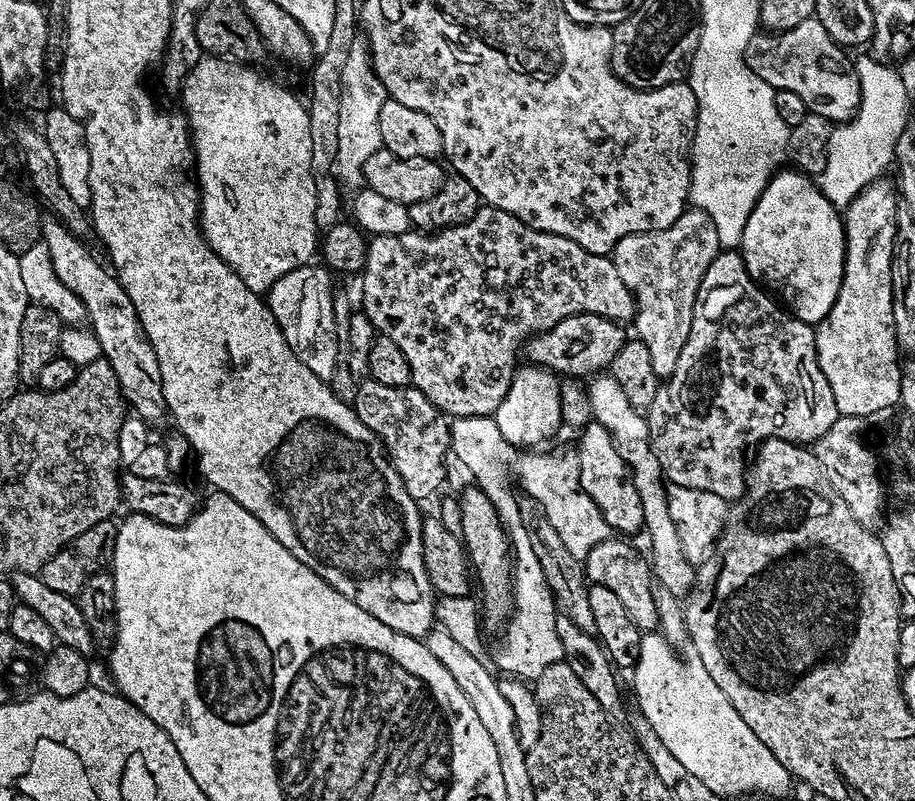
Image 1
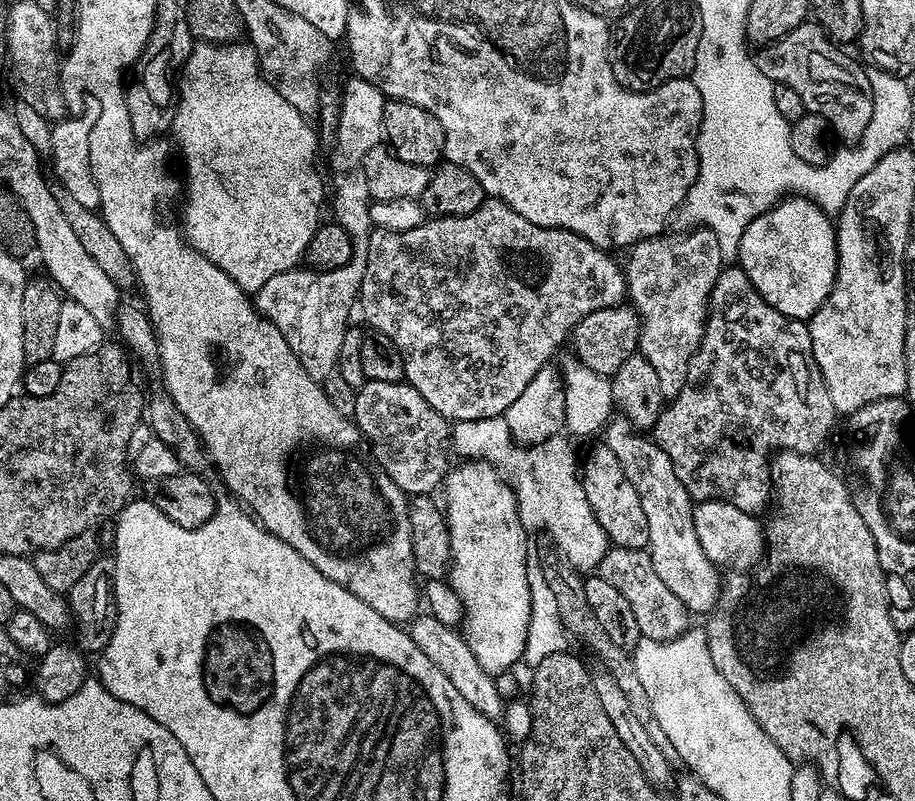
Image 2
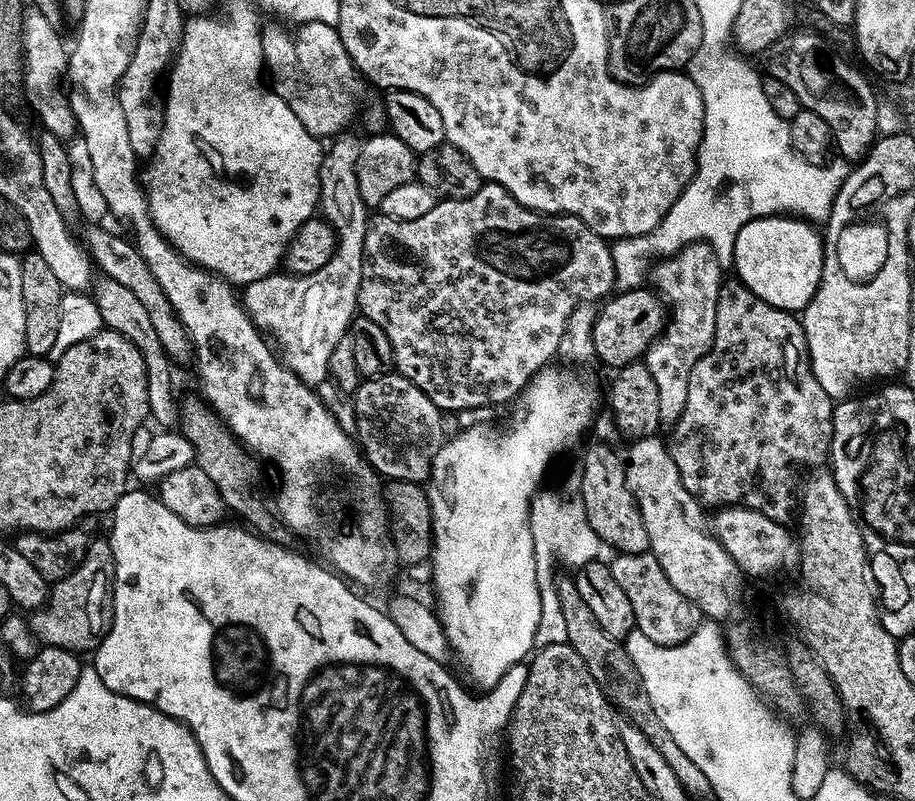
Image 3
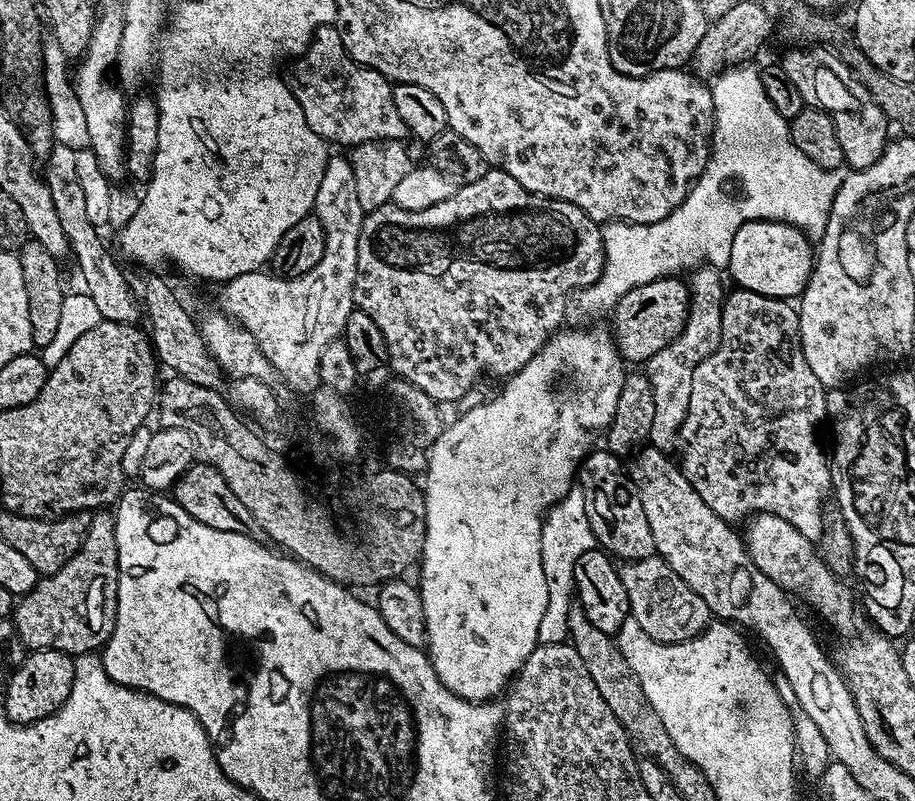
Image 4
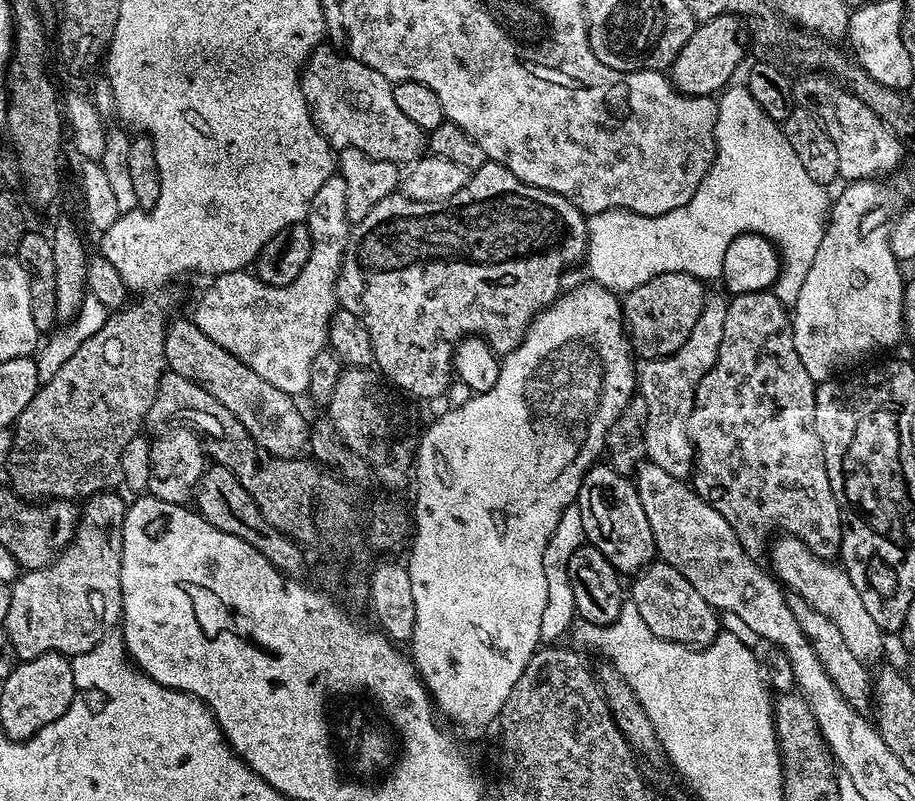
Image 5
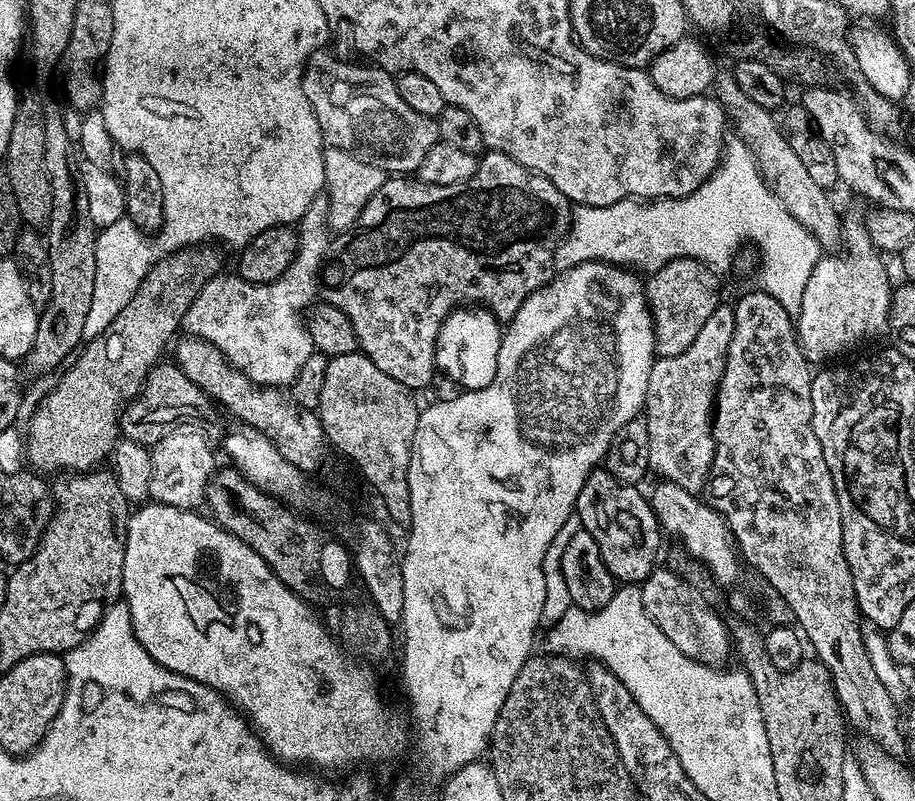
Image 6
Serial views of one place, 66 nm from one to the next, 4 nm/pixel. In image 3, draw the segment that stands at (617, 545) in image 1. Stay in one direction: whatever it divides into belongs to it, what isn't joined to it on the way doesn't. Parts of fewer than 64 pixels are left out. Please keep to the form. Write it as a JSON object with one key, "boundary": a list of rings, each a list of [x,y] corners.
{"boundary":[[[651,551],[640,552],[637,556],[616,554],[613,557],[610,567],[614,582],[622,586],[626,598],[630,598],[630,606],[634,606],[636,631],[646,634],[646,638],[658,646],[674,646],[689,640],[702,622],[701,610],[694,606],[694,602],[690,602],[690,598],[674,590],[662,566],[658,566],[658,558],[654,558]]]}

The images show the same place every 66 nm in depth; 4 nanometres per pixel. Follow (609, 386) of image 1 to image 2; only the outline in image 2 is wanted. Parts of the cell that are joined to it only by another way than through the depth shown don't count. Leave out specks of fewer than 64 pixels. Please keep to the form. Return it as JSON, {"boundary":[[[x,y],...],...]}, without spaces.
{"boundary":[[[621,414],[613,415],[603,433],[603,443],[614,450],[614,458],[622,462],[626,478],[638,490],[642,510],[646,513],[646,526],[650,526],[647,551],[652,554],[654,570],[677,598],[687,606],[689,613],[707,614],[716,604],[722,587],[721,577],[716,577],[718,568],[703,552],[695,528],[692,525],[694,501],[688,491],[678,482],[670,458],[659,448],[655,440],[647,435],[638,434],[631,422]]]}

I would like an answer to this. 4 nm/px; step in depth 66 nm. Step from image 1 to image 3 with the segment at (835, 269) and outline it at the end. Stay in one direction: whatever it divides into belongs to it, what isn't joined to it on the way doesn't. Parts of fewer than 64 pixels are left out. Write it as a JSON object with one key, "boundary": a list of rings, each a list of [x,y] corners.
{"boundary":[[[785,214],[782,216],[763,216],[757,220],[751,220],[746,222],[746,226],[742,226],[742,230],[738,230],[738,238],[734,238],[734,250],[732,251],[732,263],[731,267],[736,268],[736,276],[743,287],[750,289],[752,293],[758,298],[762,298],[762,302],[766,302],[770,306],[774,306],[778,310],[783,312],[791,312],[793,314],[800,314],[804,308],[814,298],[815,291],[818,290],[820,279],[823,274],[823,262],[824,262],[824,236],[818,231],[816,233],[817,225],[809,222],[801,217],[791,214]]]}

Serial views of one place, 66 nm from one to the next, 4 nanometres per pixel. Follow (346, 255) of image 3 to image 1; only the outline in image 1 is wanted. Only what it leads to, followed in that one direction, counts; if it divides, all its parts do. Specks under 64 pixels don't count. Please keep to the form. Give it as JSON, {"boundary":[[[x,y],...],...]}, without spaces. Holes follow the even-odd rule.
{"boundary":[[[357,38],[344,63],[341,78],[341,106],[339,107],[338,154],[334,157],[332,173],[345,189],[365,187],[364,163],[370,154],[382,147],[382,130],[378,130],[378,114],[382,114],[384,101],[389,94],[382,86],[378,74],[372,69],[372,54],[367,43]],[[312,267],[296,268],[278,278],[278,282],[274,282],[272,289],[266,293],[266,303],[298,358],[315,376],[329,381],[334,374],[338,353],[332,305],[334,276],[327,267]]]}

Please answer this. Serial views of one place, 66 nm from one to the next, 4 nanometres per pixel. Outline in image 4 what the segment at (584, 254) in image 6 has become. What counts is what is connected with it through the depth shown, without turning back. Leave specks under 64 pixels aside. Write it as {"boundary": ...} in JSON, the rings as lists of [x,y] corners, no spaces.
{"boundary":[[[729,66],[711,81],[714,102],[712,143],[706,166],[689,190],[688,197],[669,216],[653,224],[628,224],[618,220],[603,225],[604,270],[591,288],[577,291],[574,298],[569,299],[564,307],[565,321],[573,320],[576,323],[573,325],[583,325],[583,320],[594,315],[596,308],[611,310],[630,290],[646,286],[646,282],[654,282],[664,276],[684,274],[680,272],[687,273],[704,265],[723,269],[728,263],[728,251],[734,242],[734,234],[751,220],[777,220],[780,224],[792,224],[809,241],[822,239],[827,219],[830,218],[831,204],[838,194],[841,173],[812,164],[798,150],[798,146],[794,146],[789,121],[770,102],[760,81],[761,73],[748,67],[752,66]]]}

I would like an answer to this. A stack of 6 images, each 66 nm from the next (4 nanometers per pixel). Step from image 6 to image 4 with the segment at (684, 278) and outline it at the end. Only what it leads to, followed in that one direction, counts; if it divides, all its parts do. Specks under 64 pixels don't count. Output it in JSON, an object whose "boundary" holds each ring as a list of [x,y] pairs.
{"boundary":[[[664,276],[654,282],[646,282],[646,286],[638,286],[630,290],[620,299],[616,307],[611,309],[612,328],[610,335],[620,351],[620,359],[629,365],[643,365],[658,350],[662,350],[670,342],[682,334],[688,321],[688,298],[690,288],[683,279],[676,276]]]}

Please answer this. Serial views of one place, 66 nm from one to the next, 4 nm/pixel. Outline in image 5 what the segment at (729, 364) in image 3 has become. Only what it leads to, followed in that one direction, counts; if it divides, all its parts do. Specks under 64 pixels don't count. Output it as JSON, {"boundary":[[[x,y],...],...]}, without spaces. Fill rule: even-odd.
{"boundary":[[[765,290],[763,292],[747,292],[741,296],[733,295],[728,300],[728,309],[726,310],[726,326],[724,327],[724,333],[722,334],[722,342],[720,343],[720,349],[718,350],[718,358],[714,362],[714,366],[708,373],[702,377],[698,382],[698,390],[696,391],[696,397],[694,398],[694,406],[692,407],[692,417],[688,423],[688,430],[692,438],[694,445],[694,467],[690,477],[691,487],[696,489],[696,492],[707,502],[710,506],[714,506],[714,510],[718,510],[718,514],[722,514],[722,518],[726,518],[726,522],[730,522],[730,526],[734,530],[734,534],[742,542],[742,546],[748,551],[749,556],[753,558],[760,558],[765,555],[766,549],[770,544],[770,537],[772,531],[777,528],[777,533],[787,534],[793,536],[796,539],[801,539],[802,542],[810,548],[810,550],[817,553],[817,555],[825,558],[832,558],[839,553],[840,539],[844,533],[844,526],[842,523],[842,517],[840,515],[840,501],[837,500],[834,490],[830,486],[830,478],[828,477],[828,471],[826,470],[826,462],[824,461],[824,447],[820,441],[820,435],[816,429],[816,385],[817,382],[812,380],[810,374],[806,370],[790,370],[790,350],[774,350],[778,352],[780,358],[784,358],[782,362],[778,360],[778,364],[784,364],[784,370],[786,370],[786,378],[784,380],[774,380],[770,378],[768,380],[768,370],[762,370],[762,368],[768,368],[772,366],[772,360],[768,362],[768,354],[766,354],[766,348],[760,348],[756,344],[762,342],[762,346],[768,342],[764,340],[766,332],[770,332],[768,328],[764,326],[784,326],[784,322],[792,322],[792,316],[789,309],[785,307],[784,303],[776,296],[775,291]],[[748,368],[758,368],[756,374],[758,374],[758,390],[760,392],[752,392],[752,394],[760,394],[760,396],[748,396]],[[746,436],[764,436],[764,440],[776,440],[776,444],[780,446],[782,452],[786,452],[786,460],[726,460],[726,456],[716,456],[720,450],[730,450],[730,446],[736,446],[738,440],[746,438]]]}

